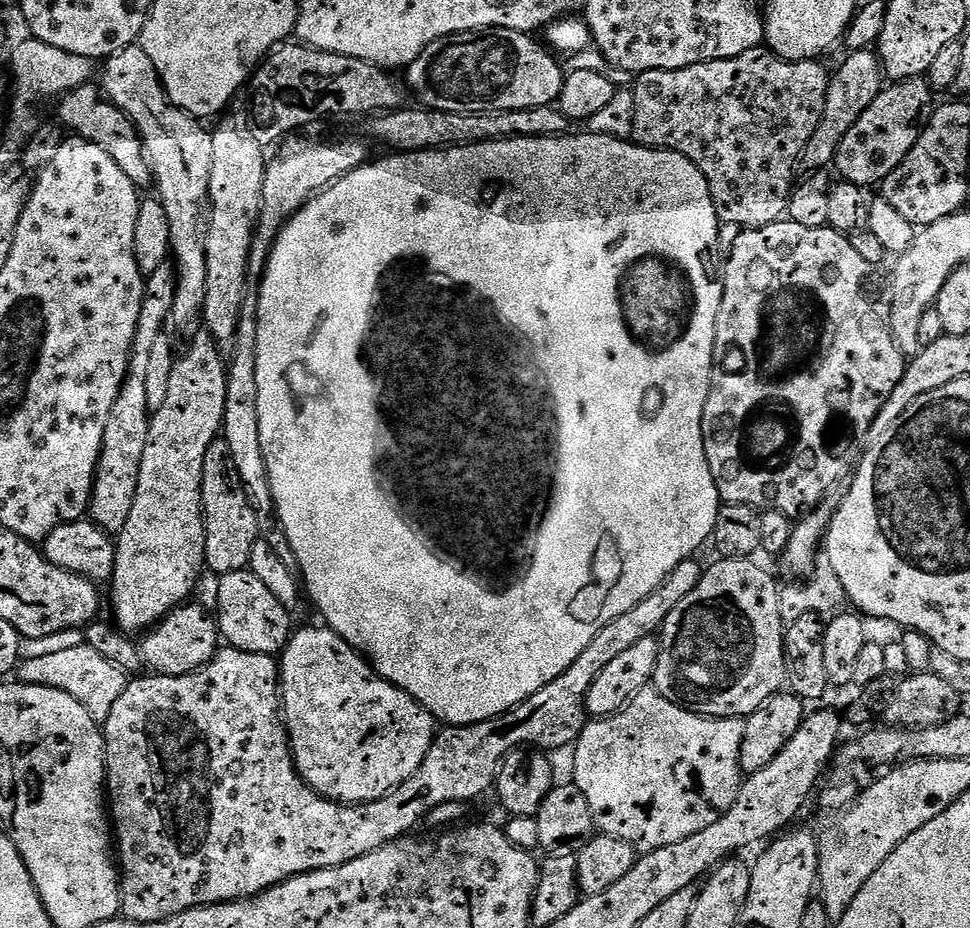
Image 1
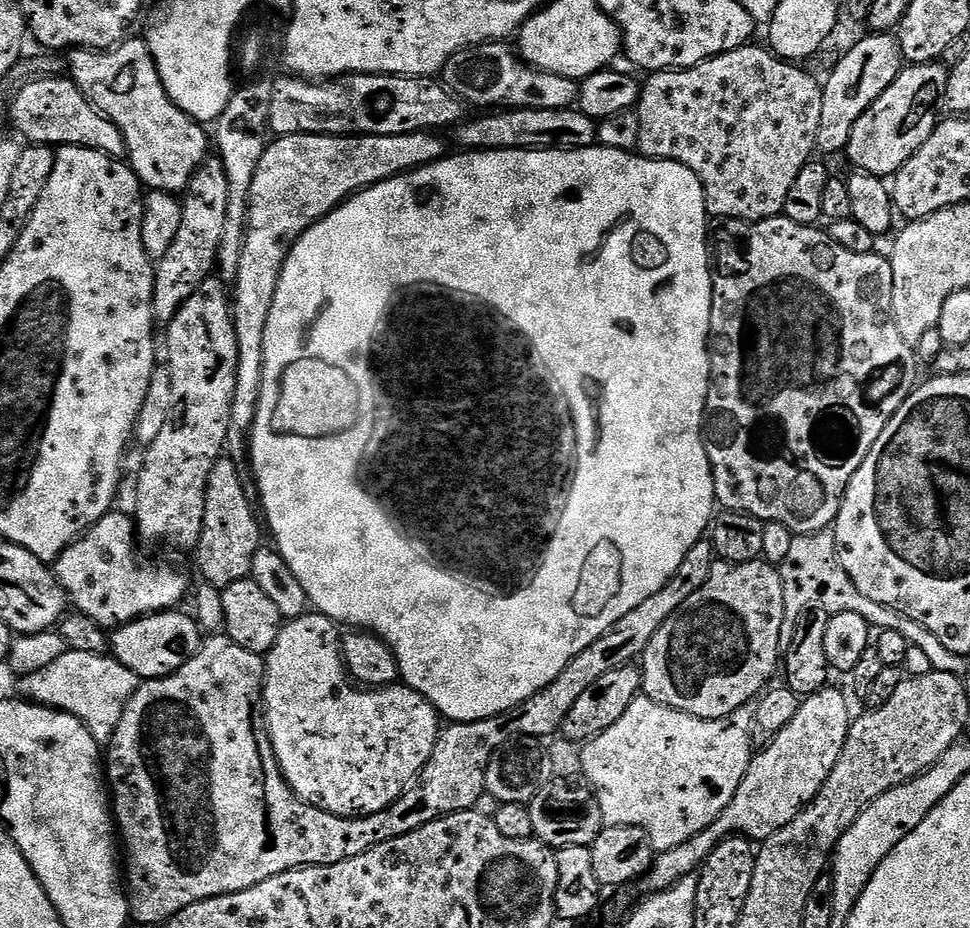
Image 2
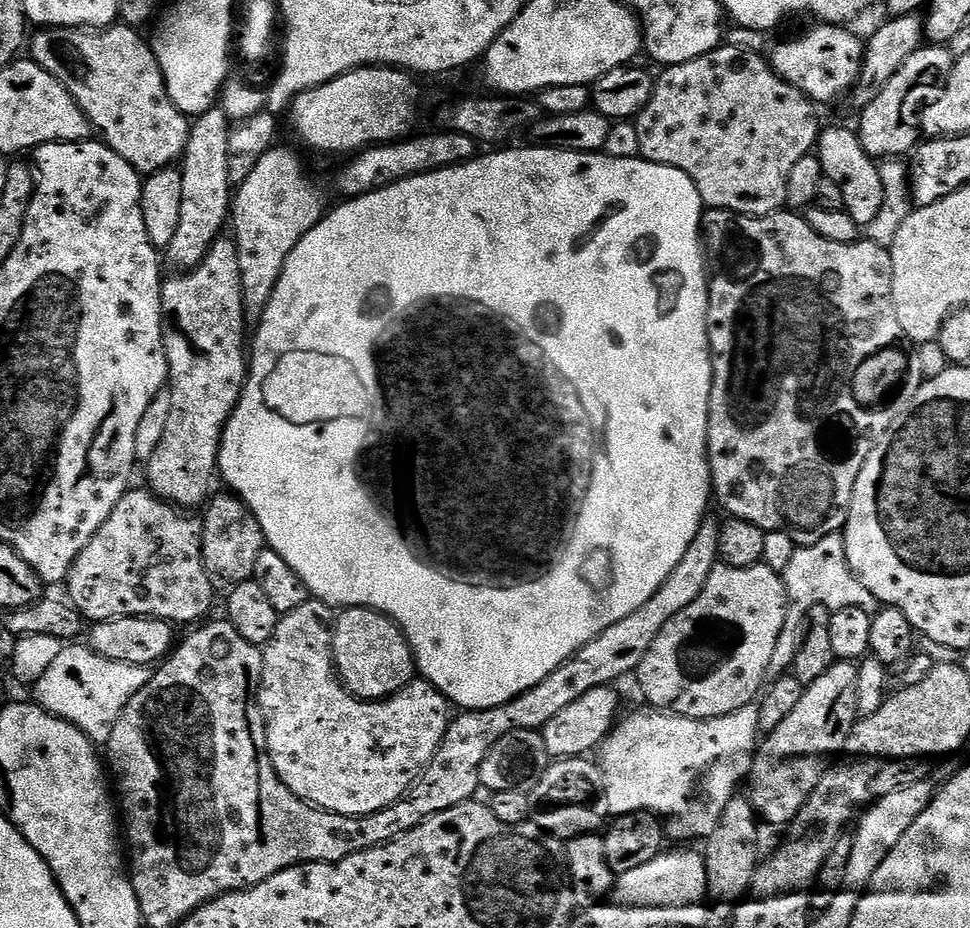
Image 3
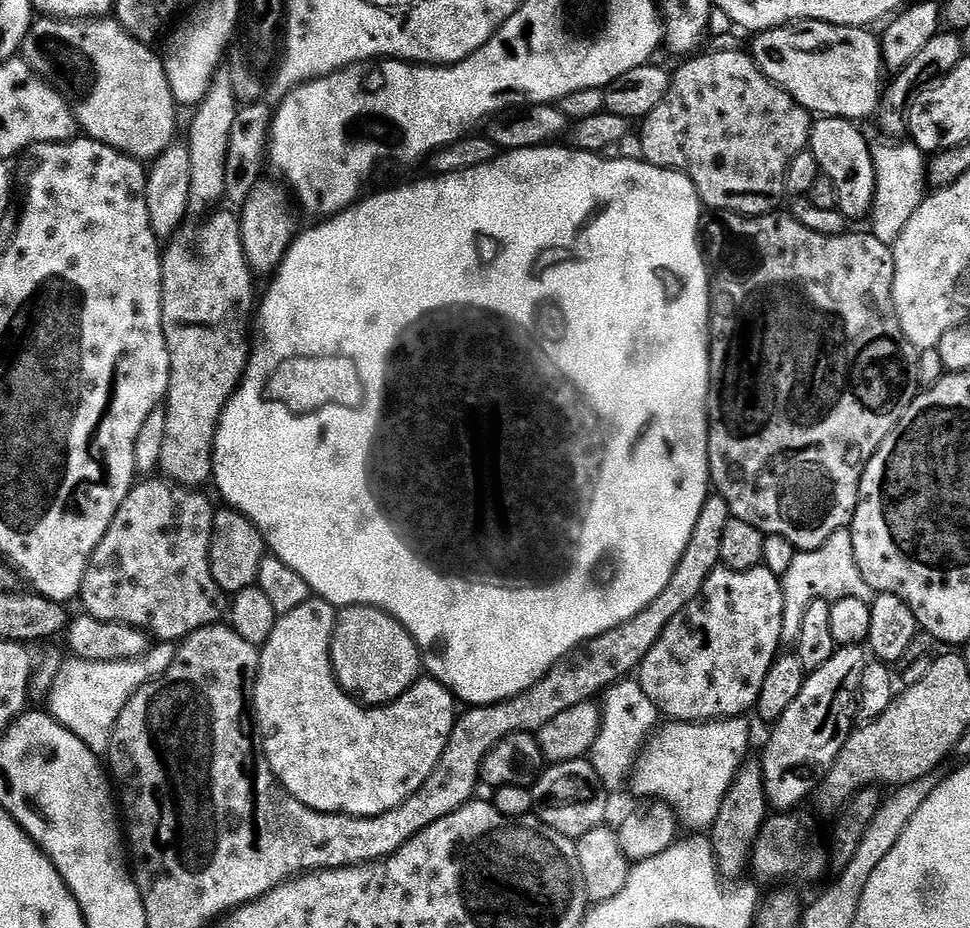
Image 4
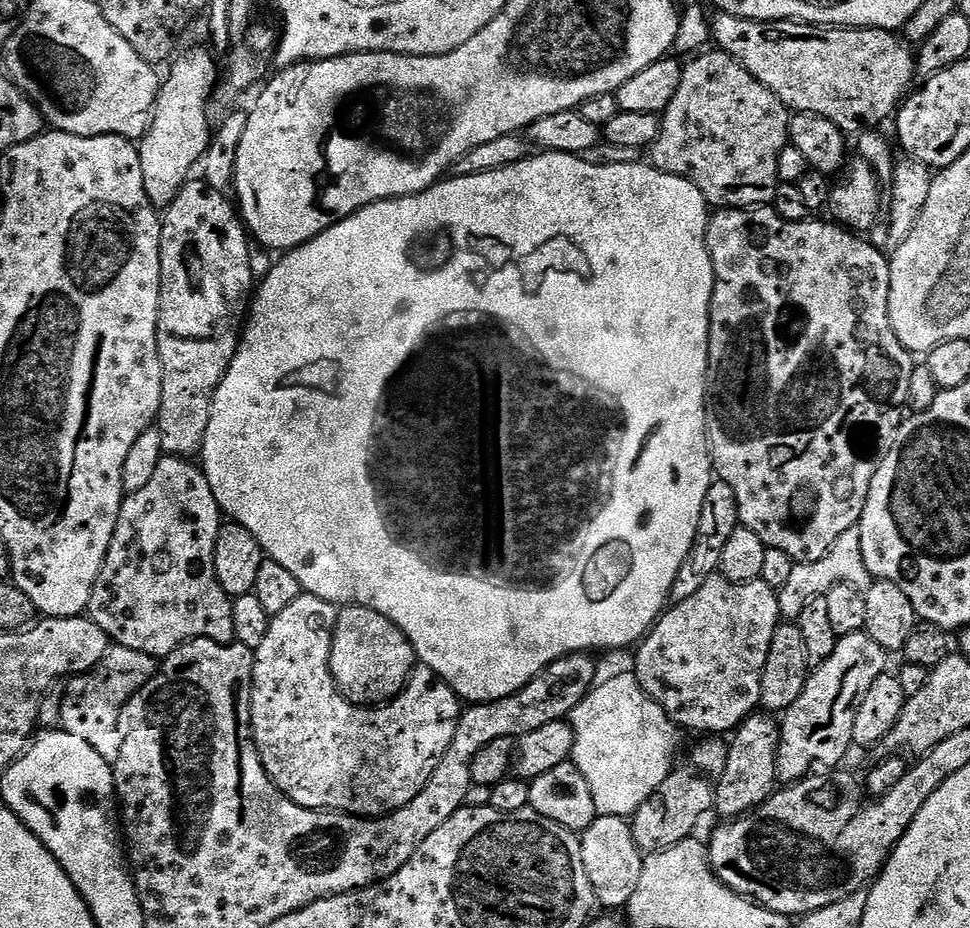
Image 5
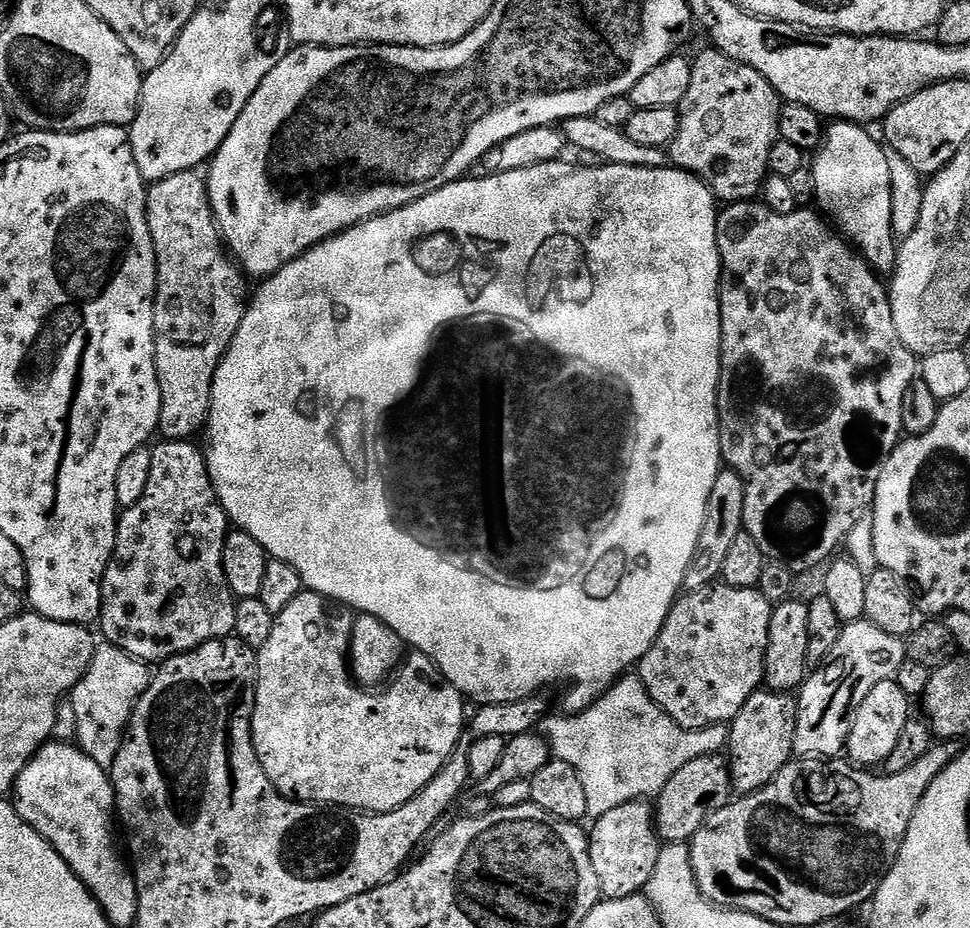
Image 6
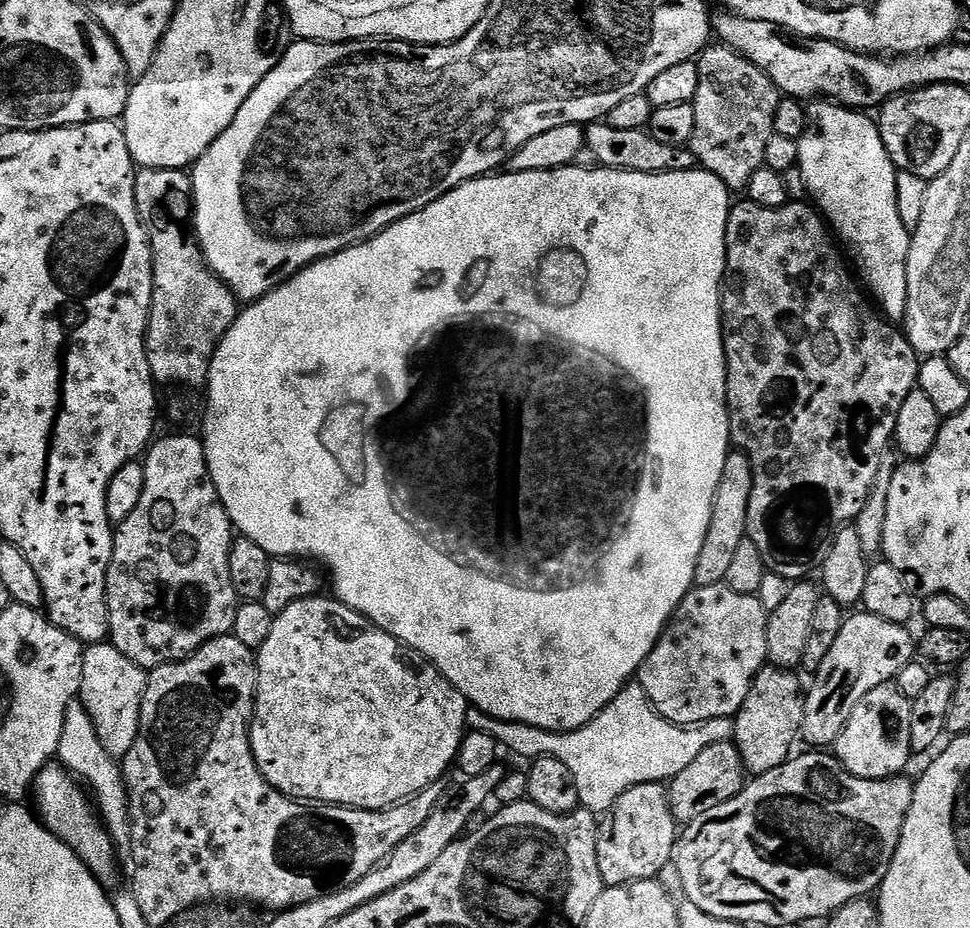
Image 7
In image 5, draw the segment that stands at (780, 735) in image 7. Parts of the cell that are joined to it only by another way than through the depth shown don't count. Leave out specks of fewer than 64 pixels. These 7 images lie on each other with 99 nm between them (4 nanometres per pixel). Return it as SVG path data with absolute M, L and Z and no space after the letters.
M757 710L740 723L727 741L728 757L726 770L714 784L714 812L731 822L737 816L753 812L762 802L766 802L777 791L776 763L780 745L781 721L775 715Z

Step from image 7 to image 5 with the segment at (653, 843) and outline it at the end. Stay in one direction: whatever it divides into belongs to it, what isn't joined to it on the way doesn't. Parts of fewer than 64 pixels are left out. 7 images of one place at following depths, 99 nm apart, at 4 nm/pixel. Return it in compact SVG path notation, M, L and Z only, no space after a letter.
M597 816L596 821L580 836L582 846L582 862L586 865L586 874L590 878L590 886L594 886L596 903L604 910L616 910L612 908L627 909L638 887L638 880L642 875L645 853L634 842L631 823L623 816Z

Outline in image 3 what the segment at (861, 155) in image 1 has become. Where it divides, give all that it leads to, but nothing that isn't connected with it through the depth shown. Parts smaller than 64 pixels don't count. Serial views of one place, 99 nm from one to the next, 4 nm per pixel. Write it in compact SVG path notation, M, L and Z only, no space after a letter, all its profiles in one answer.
M922 46L917 52L910 54L910 58L906 58L894 78L890 78L890 82L886 82L886 86L882 86L880 92L859 113L858 135L866 154L874 158L904 158L917 147L917 129L904 128L904 103L915 88L932 88L935 84L947 84L953 63L952 52L946 46Z

